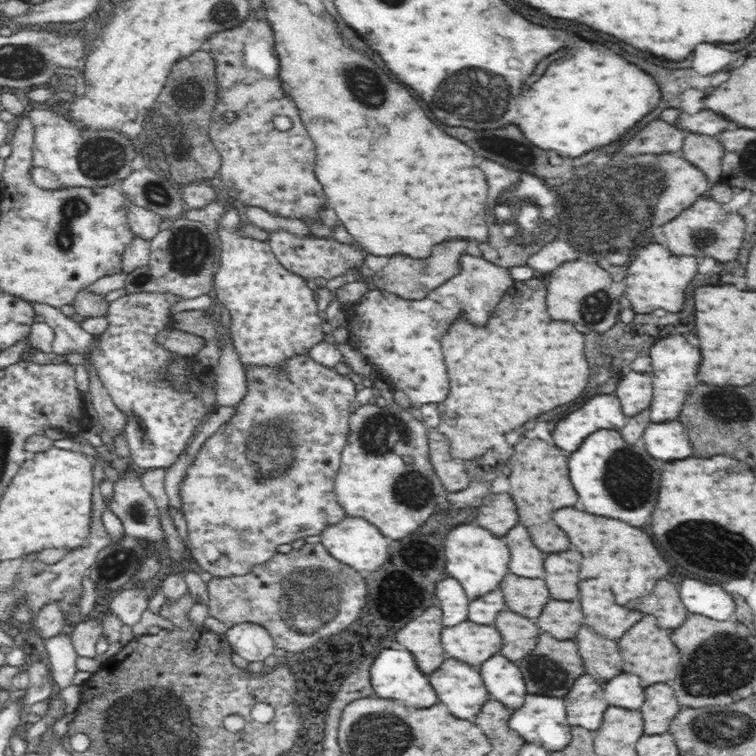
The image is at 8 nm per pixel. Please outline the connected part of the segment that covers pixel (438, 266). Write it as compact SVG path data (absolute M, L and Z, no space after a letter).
M446 242L446 246L434 246L432 254L426 260L393 255L389 257L388 263L380 271L371 273L374 282L372 288L384 289L400 298L413 301L426 298L432 290L459 273L459 258L462 255L475 252L470 242Z

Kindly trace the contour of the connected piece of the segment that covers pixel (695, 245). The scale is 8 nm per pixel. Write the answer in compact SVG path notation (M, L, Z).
M701 195L686 210L678 214L678 218L662 225L660 230L666 234L666 247L676 256L712 256L718 262L736 260L738 250L744 242L746 222L739 213L730 213L723 209L723 204L716 202L711 197Z

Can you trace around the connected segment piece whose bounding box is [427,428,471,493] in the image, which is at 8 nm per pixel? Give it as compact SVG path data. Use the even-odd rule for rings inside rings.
M428 428L427 441L429 461L443 484L443 488L449 493L468 488L468 483L471 480L466 474L461 460L451 457L448 438L436 428Z

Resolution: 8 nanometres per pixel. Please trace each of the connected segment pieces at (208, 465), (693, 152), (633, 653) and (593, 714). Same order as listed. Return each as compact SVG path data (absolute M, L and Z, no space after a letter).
M298 355L298 358L289 359L280 371L278 369L270 370L270 367L243 366L243 368L245 368L248 382L248 394L236 405L237 414L230 421L222 424L220 429L214 430L214 434L208 437L201 446L179 489L182 500L181 510L187 522L186 544L193 556L192 561L198 563L198 574L206 574L206 578L242 577L244 574L248 574L253 566L269 561L270 557L277 553L276 547L279 544L290 544L299 538L304 539L307 536L320 535L322 530L338 524L347 517L347 514L339 506L334 482L336 482L337 474L341 470L342 448L348 440L349 416L351 415L349 408L355 404L358 392L356 391L356 384L346 375L340 375L334 369L318 365L318 362L312 360L309 355Z
M688 133L685 136L680 152L683 160L694 165L705 174L709 184L722 181L721 164L724 154L722 145L716 138Z
M644 616L642 622L638 622L632 629L626 630L626 638L618 643L618 649L624 663L623 672L638 675L641 685L648 686L658 683L667 683L676 678L676 667L679 665L681 654L679 648L668 636L668 630L658 627L655 616Z
M584 673L578 677L569 693L563 697L566 701L567 719L571 726L582 726L594 732L598 730L608 708L604 696L604 685L593 676Z

